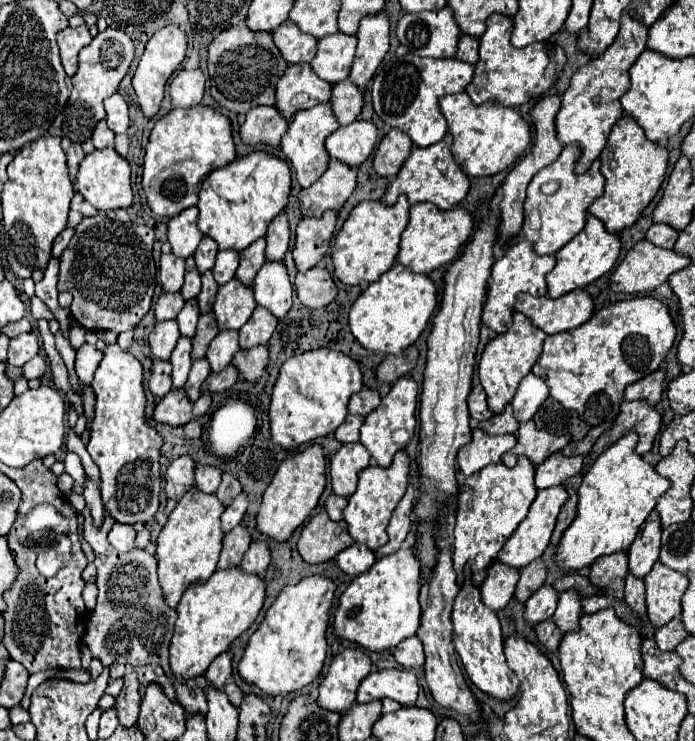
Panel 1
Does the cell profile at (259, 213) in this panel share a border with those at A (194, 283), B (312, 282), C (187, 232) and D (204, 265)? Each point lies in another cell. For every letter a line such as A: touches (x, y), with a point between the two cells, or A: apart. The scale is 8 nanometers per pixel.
A: apart
B: apart
C: touches (197, 222)
D: touches (213, 241)

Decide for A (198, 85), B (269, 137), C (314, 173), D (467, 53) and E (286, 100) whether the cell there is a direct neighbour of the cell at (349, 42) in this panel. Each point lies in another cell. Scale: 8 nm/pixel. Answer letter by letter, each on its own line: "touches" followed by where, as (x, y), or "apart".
A: apart
B: apart
C: apart
D: apart
E: touches (318, 74)

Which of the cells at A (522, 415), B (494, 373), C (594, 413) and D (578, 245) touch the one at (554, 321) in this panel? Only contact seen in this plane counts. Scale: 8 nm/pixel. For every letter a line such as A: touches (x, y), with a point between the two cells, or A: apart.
A: apart
B: touches (531, 322)
C: touches (571, 328)
D: touches (563, 294)

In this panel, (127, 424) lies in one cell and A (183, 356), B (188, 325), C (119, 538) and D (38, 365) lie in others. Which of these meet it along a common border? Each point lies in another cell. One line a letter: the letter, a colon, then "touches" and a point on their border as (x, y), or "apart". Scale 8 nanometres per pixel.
A: apart
B: apart
C: touches (124, 523)
D: apart

